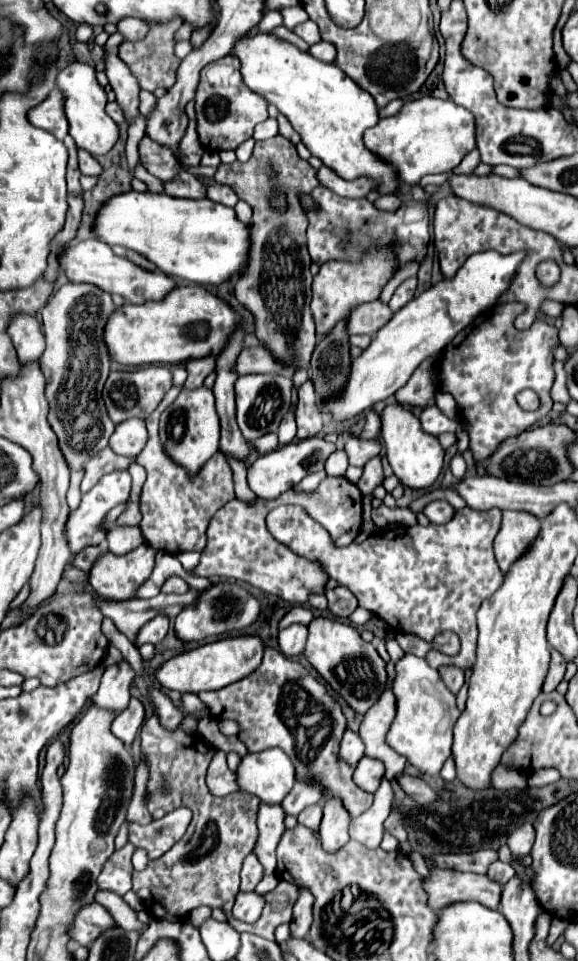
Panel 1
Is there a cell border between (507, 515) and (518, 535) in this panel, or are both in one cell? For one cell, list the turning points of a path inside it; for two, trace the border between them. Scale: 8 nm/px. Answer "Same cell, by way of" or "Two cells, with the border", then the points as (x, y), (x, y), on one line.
Same cell, by way of (508, 529)

